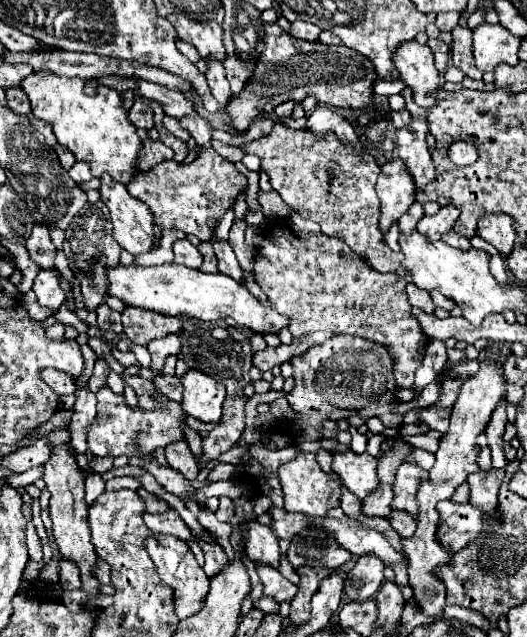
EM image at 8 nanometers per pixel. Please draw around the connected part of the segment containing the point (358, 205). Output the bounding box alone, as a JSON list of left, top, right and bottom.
[242,122,404,273]

